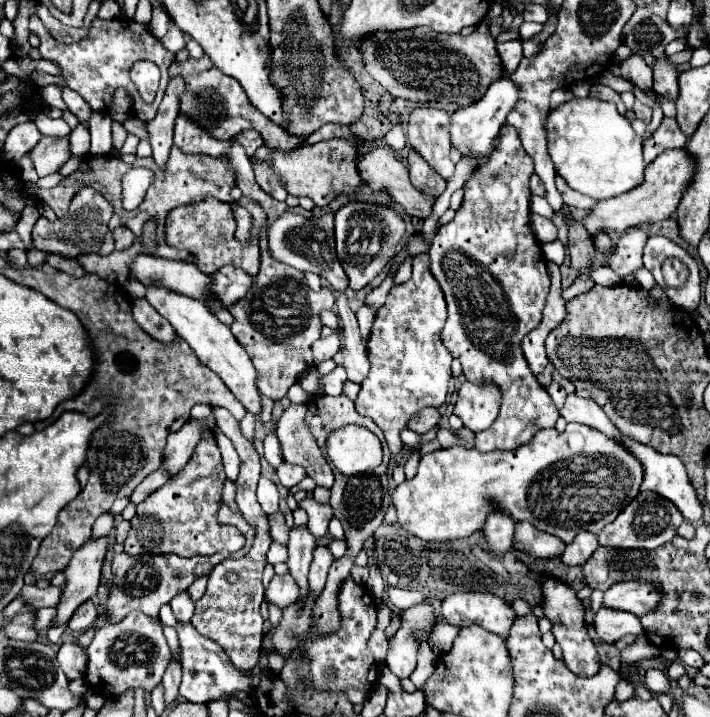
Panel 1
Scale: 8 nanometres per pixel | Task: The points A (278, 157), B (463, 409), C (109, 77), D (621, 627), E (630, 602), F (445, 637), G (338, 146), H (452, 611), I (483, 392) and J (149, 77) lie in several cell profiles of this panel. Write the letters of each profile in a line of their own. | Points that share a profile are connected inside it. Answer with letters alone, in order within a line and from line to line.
A G
B I
C
D
E
F
H
J

